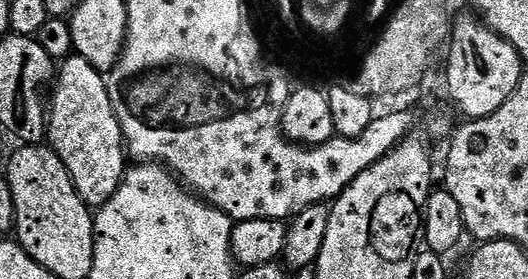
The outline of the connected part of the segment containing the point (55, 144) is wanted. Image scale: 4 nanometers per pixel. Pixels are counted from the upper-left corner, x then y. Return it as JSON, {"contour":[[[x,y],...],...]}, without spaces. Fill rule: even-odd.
{"contour":[[[73,54],[59,64],[58,78],[55,80],[54,90],[50,95],[46,143],[62,161],[62,165],[66,165],[66,169],[74,181],[74,189],[78,189],[84,204],[89,209],[106,206],[124,179],[126,144],[122,125],[118,121],[118,117],[114,113],[114,105],[110,101],[105,76],[81,55]]]}

